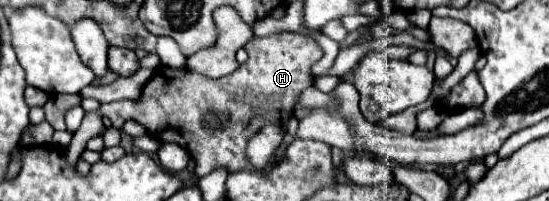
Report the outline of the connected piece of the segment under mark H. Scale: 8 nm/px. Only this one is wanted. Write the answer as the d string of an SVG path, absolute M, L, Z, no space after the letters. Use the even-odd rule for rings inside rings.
M281 31L275 35L267 35L267 37L253 37L247 45L247 61L241 63L231 75L219 77L219 79L211 79L207 75L199 75L193 69L181 67L181 69L173 69L173 67L157 67L153 77L145 83L145 87L141 89L139 99L125 99L125 101L111 101L101 105L99 113L101 115L109 115L111 123L121 129L123 123L127 119L135 119L139 121L151 137L155 137L161 143L177 143L183 149L187 149L187 153L195 159L195 175L197 177L205 177L215 169L227 169L227 173L235 173L235 171L257 171L257 173L271 173L271 169L277 163L277 153L273 155L271 163L265 169L257 169L249 157L247 157L247 143L265 127L265 125L277 125L283 133L287 127L287 121L293 117L295 105L299 103L299 95L313 85L313 73L311 67L323 57L321 47L305 35L299 33L289 33L289 31ZM205 115L215 115L219 119L219 127L211 127L205 121Z

